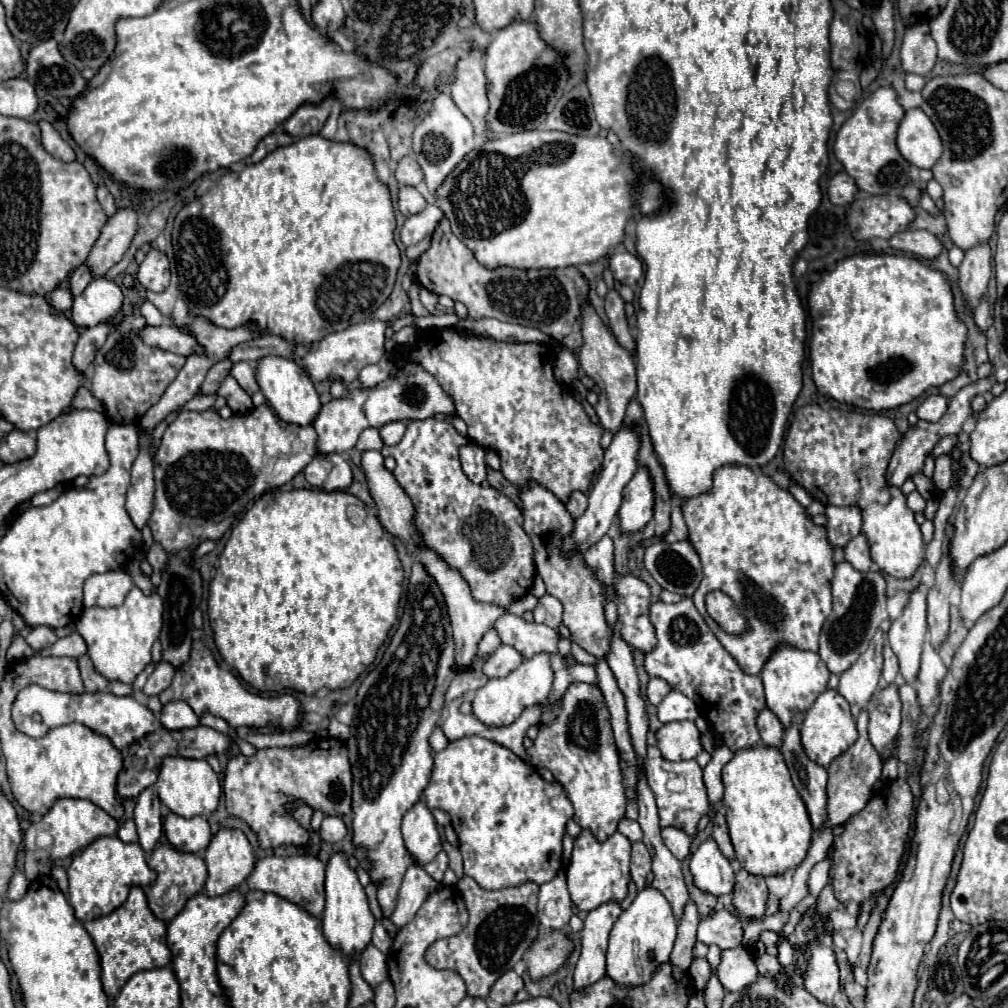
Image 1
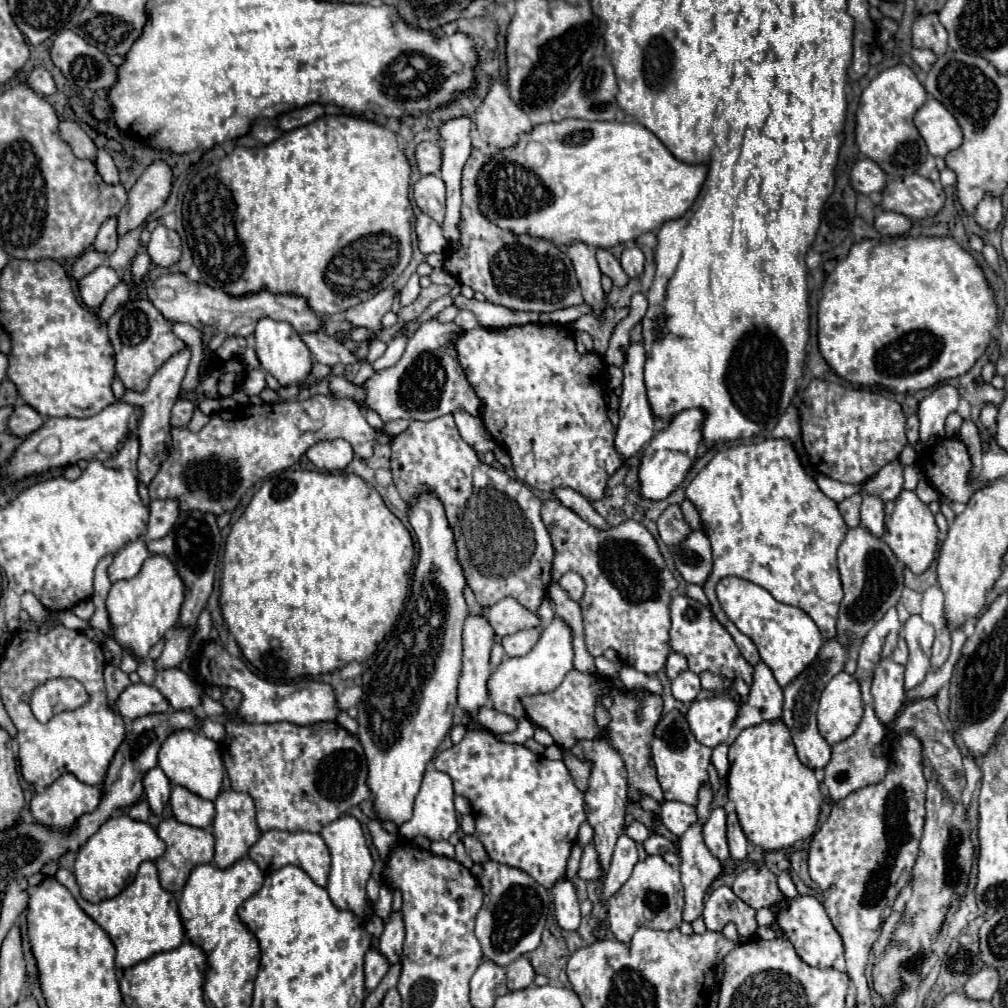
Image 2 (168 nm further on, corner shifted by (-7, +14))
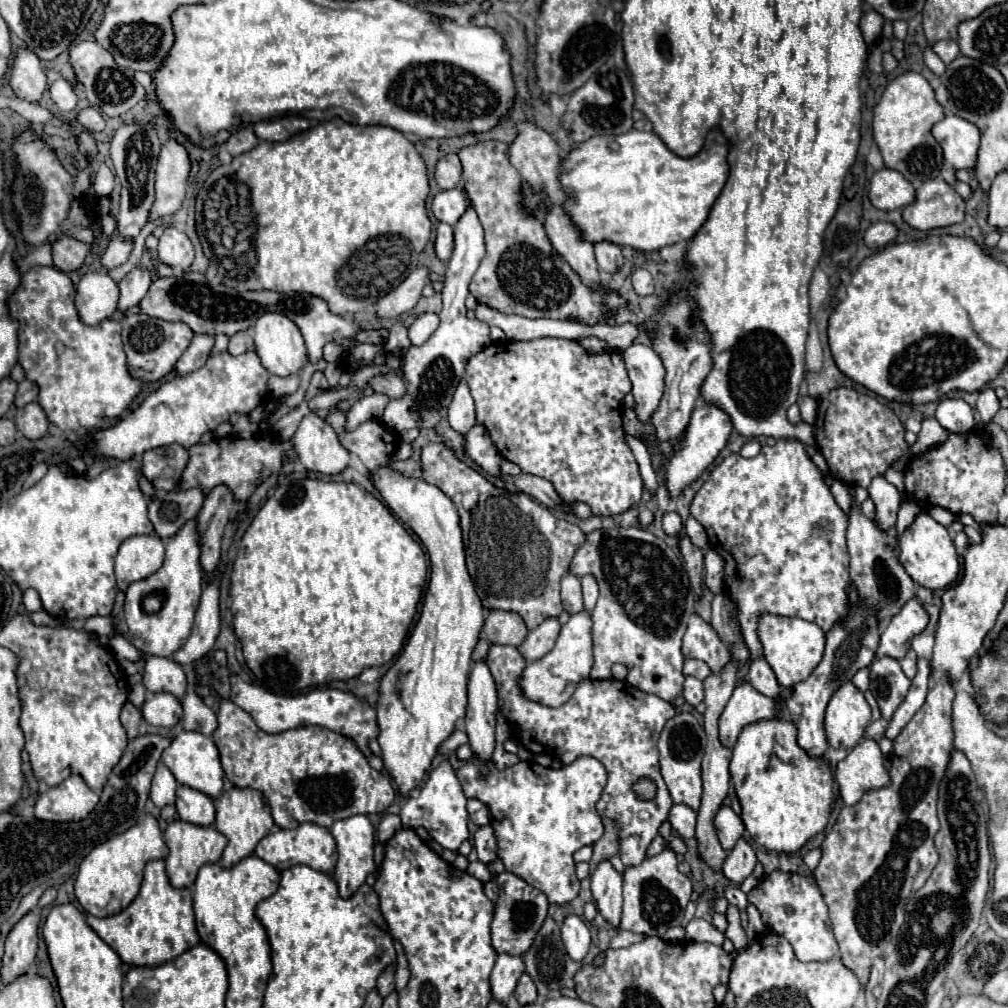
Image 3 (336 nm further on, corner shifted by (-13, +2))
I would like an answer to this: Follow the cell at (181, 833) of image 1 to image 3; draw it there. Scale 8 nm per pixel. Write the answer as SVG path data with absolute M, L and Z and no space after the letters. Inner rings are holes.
M187 786L177 788L177 814L183 822L195 826L213 826L215 806L209 796Z

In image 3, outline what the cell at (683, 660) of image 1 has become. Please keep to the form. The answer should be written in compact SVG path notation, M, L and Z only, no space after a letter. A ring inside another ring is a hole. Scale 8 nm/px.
M697 614L689 618L689 624L683 636L683 656L697 658L709 664L711 674L721 672L721 668L729 664L727 644L717 636L717 632L713 632L713 626Z

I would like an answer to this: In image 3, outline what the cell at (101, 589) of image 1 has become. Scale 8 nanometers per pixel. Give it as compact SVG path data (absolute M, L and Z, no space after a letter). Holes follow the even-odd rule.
M157 536L127 538L115 556L115 576L119 590L127 590L131 582L149 578L163 564L165 548Z

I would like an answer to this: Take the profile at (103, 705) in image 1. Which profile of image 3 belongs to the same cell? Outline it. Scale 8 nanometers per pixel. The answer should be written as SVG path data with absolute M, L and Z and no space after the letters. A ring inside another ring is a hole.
M161 692L161 694L155 694L151 700L143 702L141 714L143 714L145 722L151 726L173 728L179 722L183 708L181 708L181 702L173 694ZM175 714L177 714L177 718L175 718Z

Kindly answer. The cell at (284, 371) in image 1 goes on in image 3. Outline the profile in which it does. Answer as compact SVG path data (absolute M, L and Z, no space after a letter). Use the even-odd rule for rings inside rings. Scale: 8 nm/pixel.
M267 312L255 326L255 350L273 376L293 376L307 364L307 348L299 328L283 314Z

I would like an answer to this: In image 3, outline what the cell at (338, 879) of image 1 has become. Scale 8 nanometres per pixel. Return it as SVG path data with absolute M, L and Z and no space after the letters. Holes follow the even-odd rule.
M357 814L357 816L345 818L345 820L337 820L331 826L331 834L337 842L337 854L339 854L339 860L337 860L337 866L333 872L333 880L339 888L339 896L347 900L349 896L353 896L353 892L357 892L357 888L361 888L361 884L365 884L367 876L371 872L375 872L375 862L373 862L375 828L371 826L367 816Z

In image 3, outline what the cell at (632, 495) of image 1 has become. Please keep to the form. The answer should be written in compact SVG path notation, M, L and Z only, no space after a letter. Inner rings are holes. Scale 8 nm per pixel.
M697 400L691 420L685 428L685 436L681 436L681 440L677 442L677 448L673 450L673 454L669 456L669 460L663 468L665 486L667 486L667 492L671 498L677 498L687 486L691 486L713 464L717 454L725 448L731 430L733 430L733 424L723 410L719 410L717 406L709 406L703 400Z

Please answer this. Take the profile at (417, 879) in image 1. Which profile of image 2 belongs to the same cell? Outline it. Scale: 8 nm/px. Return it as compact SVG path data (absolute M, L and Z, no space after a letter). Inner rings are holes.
M395 912L385 922L385 930L379 938L377 950L387 958L389 966L393 966L399 964L401 946L403 946L403 920L401 920L401 912Z

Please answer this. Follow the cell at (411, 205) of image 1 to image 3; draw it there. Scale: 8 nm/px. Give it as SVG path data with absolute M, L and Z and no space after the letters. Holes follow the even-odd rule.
M451 188L451 190L441 190L439 194L435 194L433 202L431 202L431 212L439 222L445 222L449 226L453 226L459 216L465 212L467 202L461 194L461 188Z

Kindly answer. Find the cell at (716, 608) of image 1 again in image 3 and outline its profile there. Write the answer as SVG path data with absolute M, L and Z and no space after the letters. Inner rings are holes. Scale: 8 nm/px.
M763 614L759 618L757 636L759 636L761 644L763 644L765 660L773 668L773 672L775 672L775 676L777 676L783 690L789 690L797 682L803 682L823 658L825 634L817 624L807 622L803 618L787 618L787 616L777 616L777 614Z

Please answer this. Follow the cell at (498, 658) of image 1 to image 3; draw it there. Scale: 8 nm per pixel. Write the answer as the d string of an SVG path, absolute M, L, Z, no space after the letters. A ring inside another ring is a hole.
M549 618L541 626L531 630L529 636L525 638L525 642L519 646L521 656L527 662L543 658L553 648L553 644L555 644L555 640L559 636L559 628L561 628L559 620L557 618Z

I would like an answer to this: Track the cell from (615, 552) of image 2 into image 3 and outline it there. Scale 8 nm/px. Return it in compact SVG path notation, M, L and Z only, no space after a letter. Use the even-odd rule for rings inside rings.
M611 528L595 530L587 534L585 544L577 548L571 560L571 572L575 576L593 576L599 584L599 600L591 612L593 620L593 668L591 680L607 680L611 676L611 666L621 662L629 668L627 682L647 694L655 694L661 700L673 702L683 690L683 654L681 638L687 628L689 616L693 614L695 596L691 592L689 576L683 570L683 562L669 546L655 534L643 528Z

